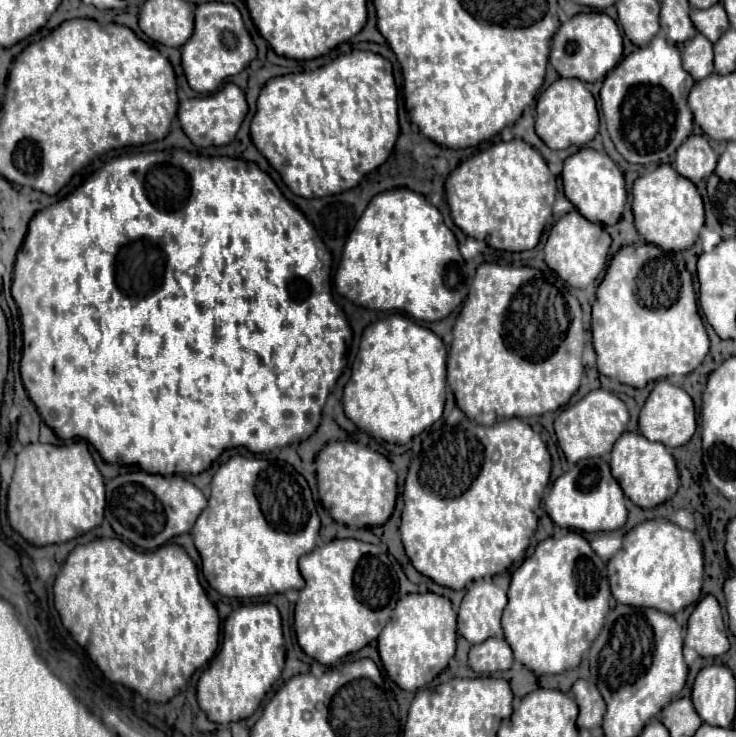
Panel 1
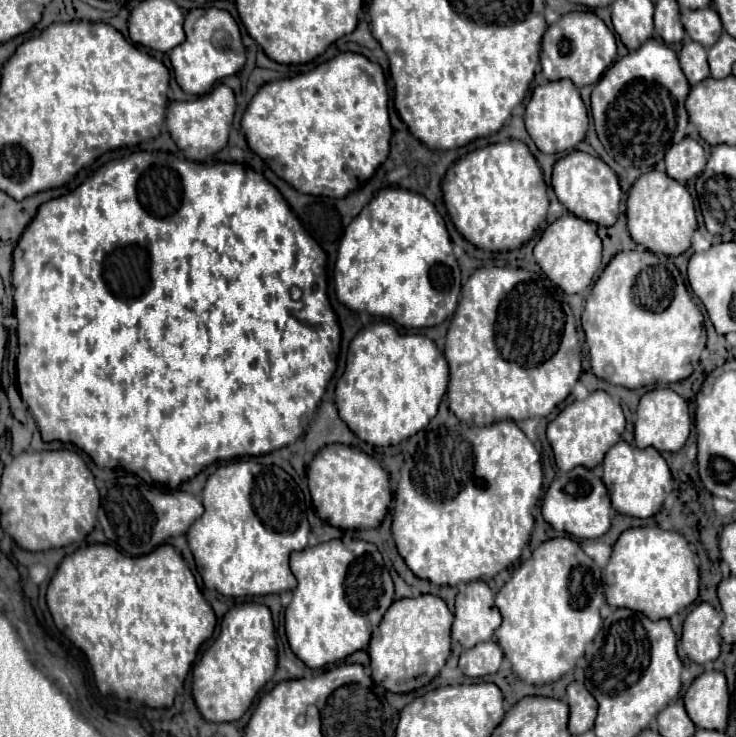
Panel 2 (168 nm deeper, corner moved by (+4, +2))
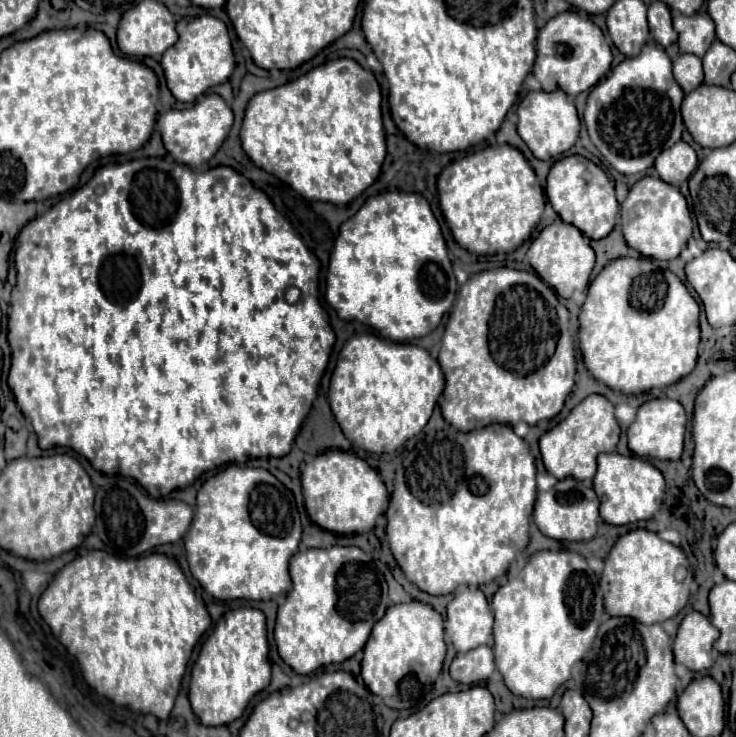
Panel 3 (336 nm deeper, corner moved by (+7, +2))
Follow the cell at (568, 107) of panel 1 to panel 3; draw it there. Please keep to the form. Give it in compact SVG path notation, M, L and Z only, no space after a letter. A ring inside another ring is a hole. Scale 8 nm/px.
M530 91L518 105L518 135L528 145L536 159L556 159L566 153L578 139L580 119L574 103L568 99L564 91Z

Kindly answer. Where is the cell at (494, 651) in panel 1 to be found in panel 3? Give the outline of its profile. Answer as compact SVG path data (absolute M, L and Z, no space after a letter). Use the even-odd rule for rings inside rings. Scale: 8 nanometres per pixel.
M480 645L468 653L456 655L456 659L450 665L450 677L458 683L478 683L492 675L496 669L494 665L494 653L488 645Z

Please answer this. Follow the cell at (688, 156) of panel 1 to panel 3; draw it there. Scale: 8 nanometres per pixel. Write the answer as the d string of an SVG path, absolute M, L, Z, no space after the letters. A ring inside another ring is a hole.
M678 141L674 147L664 149L654 161L654 169L658 177L674 187L684 183L694 173L696 165L698 165L698 157L694 149L684 141Z

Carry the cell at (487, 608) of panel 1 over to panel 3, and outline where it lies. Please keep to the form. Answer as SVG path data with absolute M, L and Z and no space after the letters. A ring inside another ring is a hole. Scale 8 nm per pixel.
M460 589L448 603L446 611L446 637L458 653L476 649L490 643L492 637L492 611L480 589Z

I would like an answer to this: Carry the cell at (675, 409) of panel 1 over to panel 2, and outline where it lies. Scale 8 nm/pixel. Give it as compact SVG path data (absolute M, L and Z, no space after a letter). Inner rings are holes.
M653 389L647 391L637 407L637 421L635 421L635 445L637 447L655 447L657 451L679 451L691 431L691 415L687 401L679 397L671 389Z

